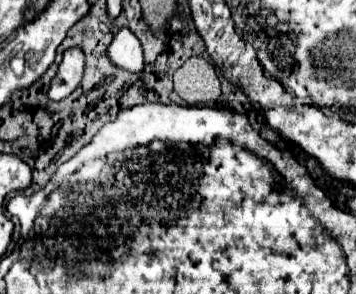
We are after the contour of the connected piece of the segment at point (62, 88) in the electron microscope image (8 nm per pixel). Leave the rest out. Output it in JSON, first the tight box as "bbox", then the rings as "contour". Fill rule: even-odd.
{"bbox":[49,48,85,100],"contour":[[[69,48],[63,54],[63,60],[59,64],[57,76],[51,80],[51,88],[49,88],[49,98],[51,100],[63,100],[67,98],[81,82],[83,76],[83,68],[85,68],[85,56],[79,48]]]}

